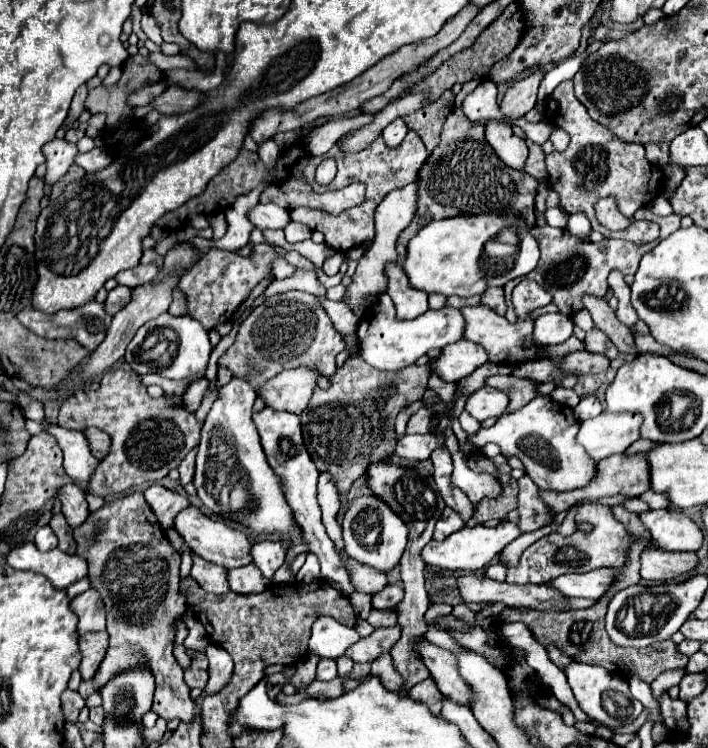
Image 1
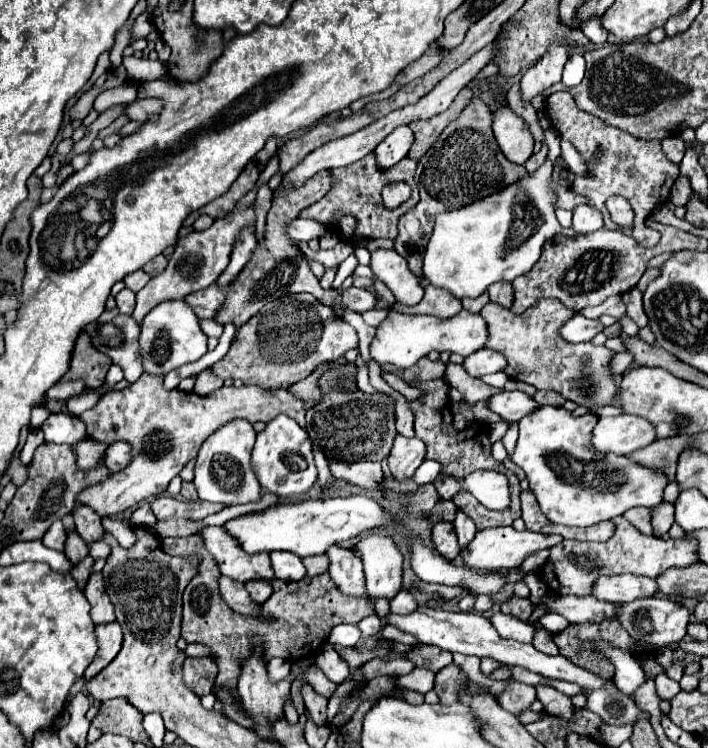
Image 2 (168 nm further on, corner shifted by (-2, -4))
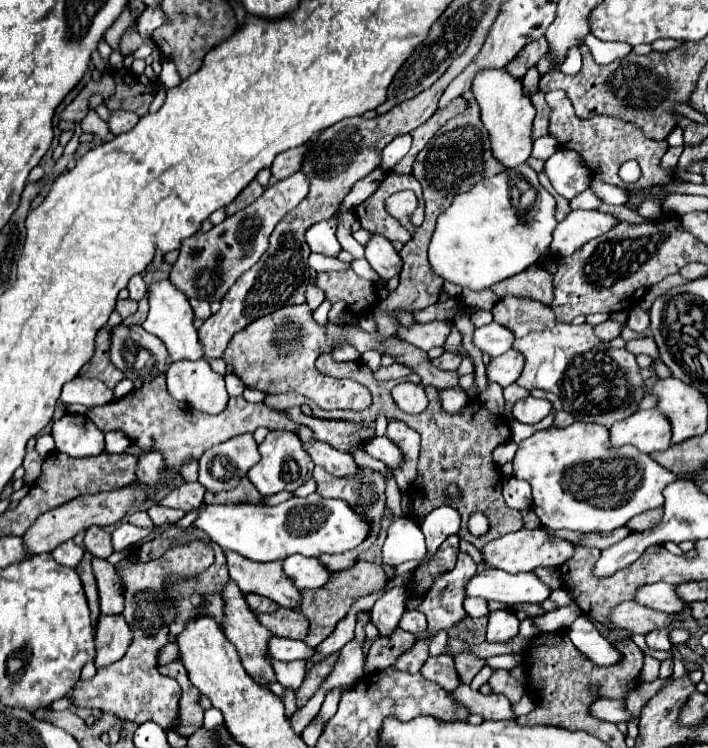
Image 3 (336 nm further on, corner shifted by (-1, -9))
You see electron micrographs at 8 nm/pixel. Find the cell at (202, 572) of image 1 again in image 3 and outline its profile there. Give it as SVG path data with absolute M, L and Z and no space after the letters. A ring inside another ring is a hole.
M279 607L275 613L261 613L257 615L259 623L265 625L273 635L287 637L287 639L305 639L309 633L309 619L305 615Z

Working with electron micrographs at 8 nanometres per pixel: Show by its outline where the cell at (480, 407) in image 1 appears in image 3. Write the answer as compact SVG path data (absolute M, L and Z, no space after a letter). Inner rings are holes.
M527 397L515 403L513 407L513 417L521 423L539 423L541 419L545 419L551 413L551 403L547 399L535 399L535 397Z

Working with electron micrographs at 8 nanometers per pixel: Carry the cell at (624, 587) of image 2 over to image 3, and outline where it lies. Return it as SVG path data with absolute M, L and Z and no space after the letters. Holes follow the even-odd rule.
M653 583L639 587L635 601L665 613L681 613L687 607L687 603L675 593L675 587L669 583Z

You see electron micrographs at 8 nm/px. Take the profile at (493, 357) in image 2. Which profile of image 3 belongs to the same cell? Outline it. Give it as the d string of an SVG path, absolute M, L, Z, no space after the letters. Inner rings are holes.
M509 349L507 353L491 359L491 363L487 365L487 377L489 381L507 387L517 381L517 377L523 371L523 365L525 365L525 357L517 349Z

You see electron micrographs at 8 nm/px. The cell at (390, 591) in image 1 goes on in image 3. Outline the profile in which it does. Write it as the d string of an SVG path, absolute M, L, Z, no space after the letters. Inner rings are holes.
M415 609L405 611L405 615L401 619L401 629L409 631L413 635L421 635L427 629L427 619L425 619L425 615L421 611L415 611Z

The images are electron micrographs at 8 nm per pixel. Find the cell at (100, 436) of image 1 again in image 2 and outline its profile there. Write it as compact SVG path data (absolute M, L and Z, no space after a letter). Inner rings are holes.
M112 442L104 452L104 464L110 472L122 470L130 462L130 446L126 442Z

